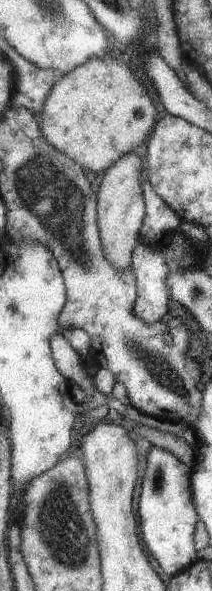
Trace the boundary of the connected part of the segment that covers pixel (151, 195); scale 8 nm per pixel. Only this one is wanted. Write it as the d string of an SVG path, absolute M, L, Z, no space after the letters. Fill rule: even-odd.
M142 180L141 188L144 194L146 213L140 228L139 240L145 245L153 243L155 249L161 249L168 245L176 228L179 228L181 220L153 190L148 180Z

